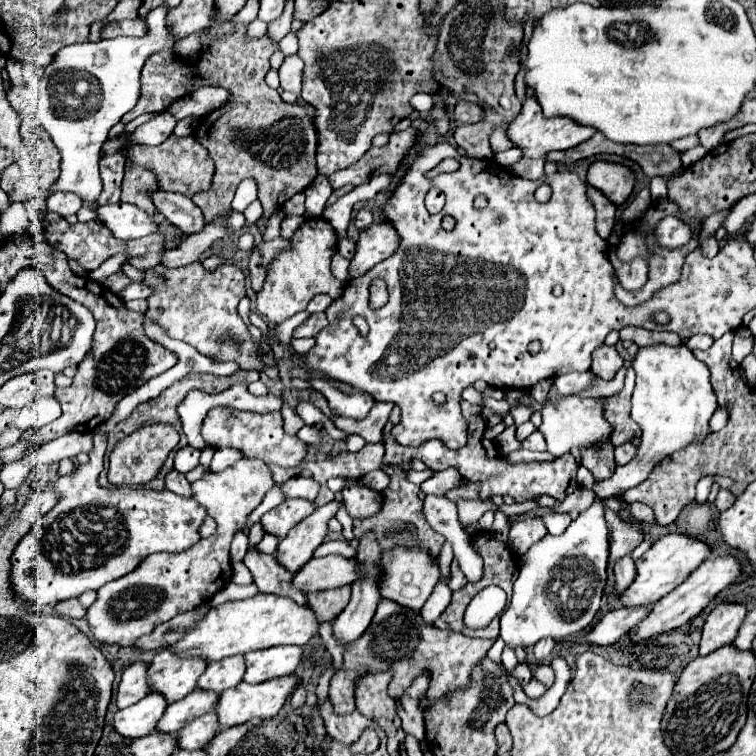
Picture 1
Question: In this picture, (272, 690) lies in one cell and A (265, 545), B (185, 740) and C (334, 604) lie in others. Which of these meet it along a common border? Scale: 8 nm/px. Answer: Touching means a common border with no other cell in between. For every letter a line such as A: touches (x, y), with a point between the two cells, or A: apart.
A: apart
B: touches (216, 719)
C: apart

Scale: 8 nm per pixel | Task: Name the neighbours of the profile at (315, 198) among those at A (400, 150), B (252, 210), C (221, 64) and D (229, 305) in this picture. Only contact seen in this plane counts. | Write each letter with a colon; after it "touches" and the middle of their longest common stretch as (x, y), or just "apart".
A: touches (330, 184)
B: apart
C: touches (311, 182)
D: apart

